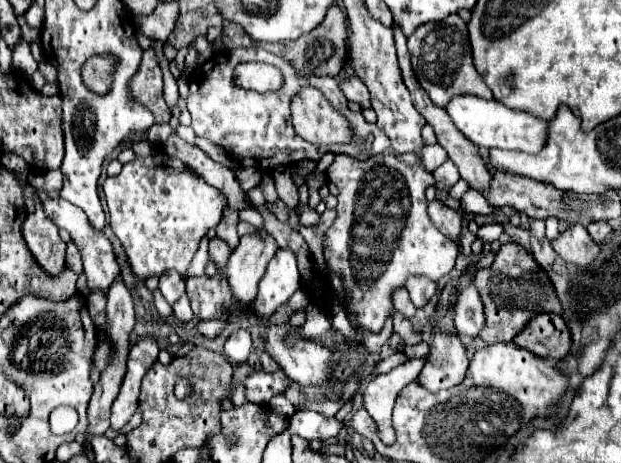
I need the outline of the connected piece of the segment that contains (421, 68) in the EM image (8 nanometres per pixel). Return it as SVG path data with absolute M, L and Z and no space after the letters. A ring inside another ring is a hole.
M429 22L419 26L411 38L407 40L407 48L411 54L411 64L415 70L415 76L423 90L429 94L433 104L445 108L447 100L451 96L459 94L475 94L481 98L491 100L491 90L479 76L479 72L473 66L471 60L471 48L469 48L469 36L465 24L443 24L443 22Z

